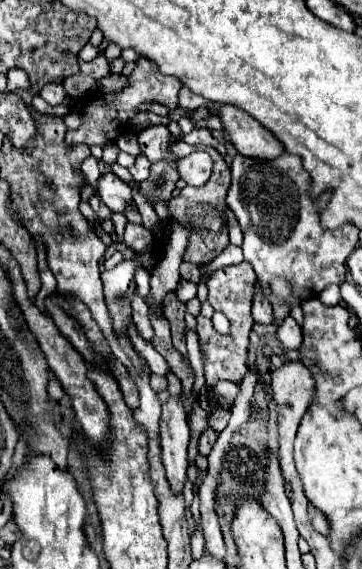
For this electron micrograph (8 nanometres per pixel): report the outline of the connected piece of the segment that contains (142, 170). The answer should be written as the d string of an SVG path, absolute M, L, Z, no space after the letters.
M139 154L139 156L135 158L135 164L129 166L127 170L129 170L129 174L131 174L133 178L141 178L141 180L145 180L145 178L149 176L149 166L151 166L151 162L147 160L147 156Z

